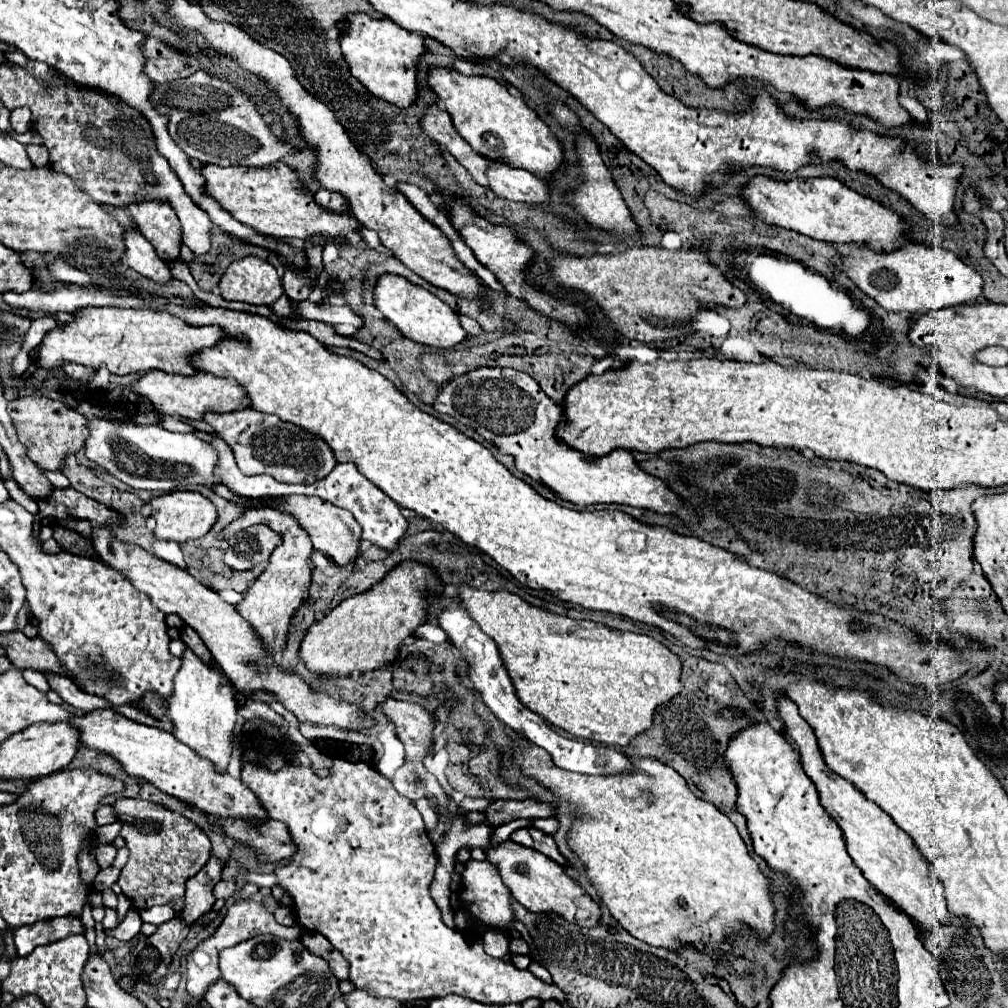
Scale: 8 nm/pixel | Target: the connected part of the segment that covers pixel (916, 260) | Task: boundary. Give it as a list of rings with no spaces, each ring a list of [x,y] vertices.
[[[909,241],[903,249],[893,253],[875,253],[861,245],[849,245],[849,253],[843,255],[843,265],[851,281],[875,299],[887,311],[907,311],[913,317],[921,317],[945,307],[977,303],[983,293],[981,275],[965,265],[955,253],[937,245]]]

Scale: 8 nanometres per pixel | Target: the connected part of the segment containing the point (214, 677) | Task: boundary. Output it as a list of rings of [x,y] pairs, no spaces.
[[[189,647],[181,661],[183,663],[173,679],[173,693],[169,697],[169,717],[175,725],[173,735],[201,757],[213,761],[219,771],[225,771],[233,749],[233,729],[237,719],[235,691],[217,663],[201,661]]]

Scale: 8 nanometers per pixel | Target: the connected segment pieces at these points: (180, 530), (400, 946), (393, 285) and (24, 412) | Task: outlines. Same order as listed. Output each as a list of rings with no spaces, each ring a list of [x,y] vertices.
[[[175,491],[169,495],[161,495],[161,497],[153,497],[149,501],[151,505],[151,515],[157,519],[157,529],[155,535],[157,539],[165,539],[165,541],[189,541],[189,539],[199,539],[203,537],[217,521],[217,511],[215,505],[203,497],[201,493],[193,493],[193,491]]]
[[[289,759],[285,767],[281,767],[277,773],[271,773],[267,771],[265,767],[261,765],[253,765],[249,761],[243,763],[243,783],[259,797],[259,801],[263,803],[263,807],[267,809],[269,817],[271,819],[277,819],[277,821],[283,821],[291,835],[293,835],[293,841],[295,845],[299,847],[299,851],[289,857],[291,863],[287,867],[277,867],[275,869],[275,875],[277,879],[281,881],[281,885],[289,891],[291,899],[293,899],[293,907],[295,907],[295,913],[297,913],[297,923],[309,931],[317,931],[321,935],[325,935],[341,953],[343,957],[351,963],[351,969],[349,969],[349,981],[357,987],[357,989],[363,989],[363,991],[369,991],[371,995],[377,995],[377,997],[393,997],[397,1001],[415,1001],[415,999],[433,999],[433,997],[445,997],[445,995],[461,995],[461,997],[471,997],[473,1001],[479,1001],[479,1003],[487,1003],[487,1005],[507,1005],[507,1003],[523,1003],[525,999],[541,999],[541,1001],[549,1001],[549,999],[555,999],[559,1001],[561,1005],[567,1003],[567,997],[565,993],[553,985],[553,983],[545,983],[541,981],[539,977],[535,977],[531,971],[521,971],[517,969],[513,963],[505,963],[503,959],[495,959],[495,957],[489,957],[485,951],[483,951],[483,943],[477,939],[477,941],[467,941],[459,931],[453,931],[449,929],[443,921],[441,921],[441,911],[439,907],[435,905],[435,901],[431,899],[429,895],[429,885],[433,881],[433,875],[435,875],[435,867],[437,867],[437,851],[427,835],[427,829],[423,825],[423,819],[421,819],[421,813],[415,809],[413,801],[409,801],[407,797],[399,795],[395,791],[395,787],[391,785],[391,781],[387,777],[383,777],[381,773],[377,773],[375,769],[371,769],[369,765],[365,763],[349,763],[345,759],[335,759],[335,765],[331,769],[331,777],[327,779],[319,779],[311,767],[301,767],[299,763],[293,763],[295,759]]]
[[[383,275],[375,287],[375,307],[411,341],[449,349],[459,345],[467,339],[465,329],[459,323],[459,315],[445,305],[441,299],[437,299],[427,289],[409,283],[405,277],[399,275]]]
[[[27,395],[7,405],[11,421],[19,433],[19,441],[27,445],[29,457],[45,471],[59,471],[67,455],[77,453],[89,435],[87,421],[83,415],[69,409],[63,401],[45,395]]]

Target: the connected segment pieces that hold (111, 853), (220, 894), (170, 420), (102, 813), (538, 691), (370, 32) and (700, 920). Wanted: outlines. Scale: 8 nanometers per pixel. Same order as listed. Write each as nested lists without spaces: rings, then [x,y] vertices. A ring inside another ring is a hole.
[[[99,845],[97,847],[97,857],[99,857],[99,865],[107,867],[113,863],[115,859],[115,847],[113,845]]]
[[[233,877],[221,879],[221,881],[215,885],[215,889],[213,889],[213,893],[215,893],[217,899],[229,899],[229,897],[233,895],[233,891],[235,891],[235,879],[233,879]]]
[[[161,417],[161,427],[169,429],[169,431],[179,431],[179,433],[195,433],[195,427],[181,421],[181,419],[175,419],[175,417]]]
[[[103,805],[97,813],[95,813],[95,817],[97,817],[97,825],[109,825],[109,823],[113,823],[117,817],[115,817],[117,813],[115,813],[115,809],[111,807],[111,805]]]
[[[461,585],[459,595],[467,613],[491,639],[495,639],[523,705],[575,737],[625,747],[637,735],[651,729],[653,711],[681,691],[683,665],[679,655],[669,651],[653,637],[623,633],[593,621],[577,621],[555,615],[529,605],[509,591],[477,591],[469,585]]]
[[[365,13],[349,15],[349,29],[341,39],[341,51],[349,63],[351,75],[357,77],[373,95],[397,107],[409,107],[419,95],[417,63],[425,53],[423,35],[405,31],[391,19],[373,19]]]
[[[517,739],[517,747],[513,751],[515,751],[513,753],[513,763],[519,765],[523,773],[535,777],[539,783],[543,783],[547,789],[551,789],[561,799],[577,805],[581,817],[573,823],[573,829],[569,833],[569,845],[579,855],[583,865],[587,867],[587,875],[593,881],[593,885],[597,887],[597,891],[601,893],[601,899],[603,899],[605,907],[623,925],[623,929],[629,931],[635,939],[639,939],[639,941],[643,941],[647,945],[663,947],[663,949],[673,951],[677,955],[681,951],[681,945],[691,945],[699,953],[713,955],[713,957],[723,957],[725,945],[733,945],[735,937],[743,935],[743,931],[741,931],[743,927],[755,931],[757,943],[767,941],[767,937],[775,931],[775,913],[777,913],[777,909],[775,909],[773,897],[771,897],[771,879],[761,873],[757,861],[749,855],[747,845],[743,843],[743,839],[737,833],[735,825],[715,805],[695,797],[691,793],[691,789],[687,787],[687,783],[683,781],[683,777],[679,777],[679,773],[675,773],[675,769],[671,769],[671,767],[667,767],[667,765],[663,765],[659,761],[643,759],[643,761],[635,761],[635,765],[639,765],[639,769],[643,773],[629,773],[629,775],[619,775],[619,777],[589,777],[589,775],[581,775],[581,773],[567,773],[567,771],[555,769],[555,765],[551,765],[551,757],[547,757],[547,753],[543,753],[543,749],[539,749],[535,745],[527,745],[527,741]]]

